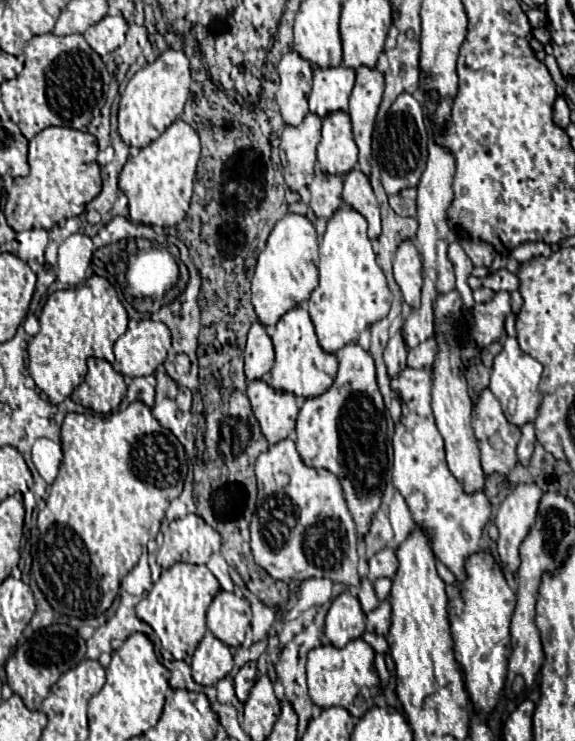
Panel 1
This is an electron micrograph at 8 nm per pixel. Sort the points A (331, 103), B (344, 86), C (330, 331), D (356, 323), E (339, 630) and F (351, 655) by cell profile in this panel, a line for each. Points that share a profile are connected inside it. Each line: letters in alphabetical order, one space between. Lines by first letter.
A B
C D
E
F

